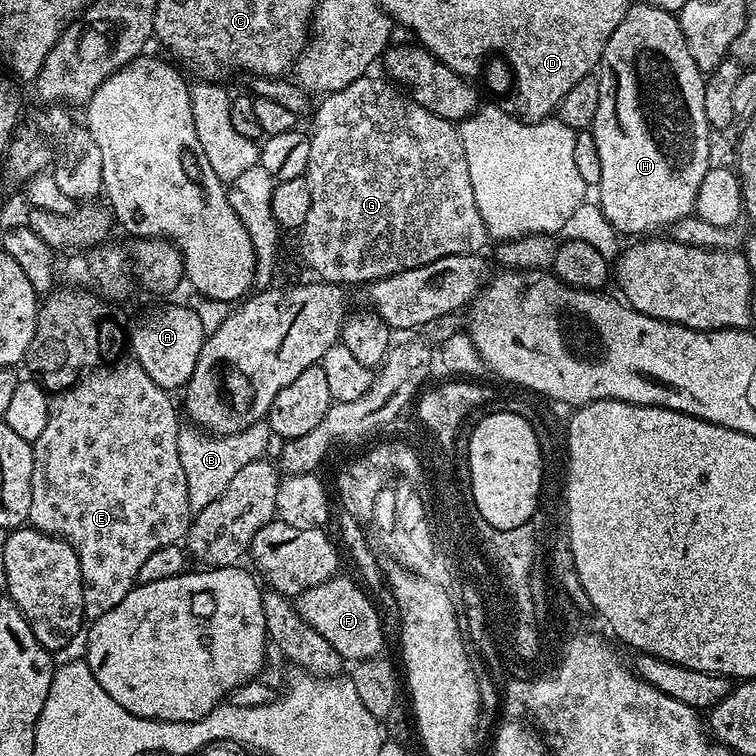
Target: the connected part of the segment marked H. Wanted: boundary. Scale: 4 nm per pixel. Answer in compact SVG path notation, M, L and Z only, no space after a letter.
M646 2L633 3L628 9L626 18L622 18L622 22L618 26L618 30L614 30L614 34L610 34L610 42L606 42L606 50L604 57L600 59L598 65L598 114L594 114L594 122L590 129L594 138L594 146L598 146L598 158L602 162L602 178L598 185L600 198L598 205L605 214L605 218L613 225L616 231L628 238L644 238L649 234L656 234L659 228L664 230L671 229L674 222L678 222L682 218L693 215L696 207L696 195L702 186L702 178L706 178L708 173L708 157L709 143L707 136L710 131L710 125L706 118L706 106L704 105L704 82L705 73L700 71L698 62L694 62L694 54L690 54L690 50L686 46L686 38L680 29L679 19L673 13L662 10L658 6L650 6Z

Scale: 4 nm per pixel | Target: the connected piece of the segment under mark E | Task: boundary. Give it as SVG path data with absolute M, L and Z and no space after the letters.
M129 363L116 364L113 368L97 367L81 376L73 388L55 393L48 401L46 426L42 429L42 434L38 434L38 438L31 441L34 474L32 475L28 524L40 532L45 532L48 536L57 536L59 540L65 540L74 550L74 554L78 554L78 562L84 579L84 619L88 622L102 618L102 614L110 614L110 610L114 610L114 606L118 606L118 602L122 602L122 598L126 598L128 591L135 588L138 583L136 579L138 570L142 570L146 558L150 558L150 554L154 554L154 550L162 550L162 546L180 544L187 537L188 528L192 524L194 515L190 506L190 496L187 494L186 473L178 456L178 436L182 421L176 417L177 401L175 404L171 400L173 397L170 392L162 386L158 386L140 364Z

